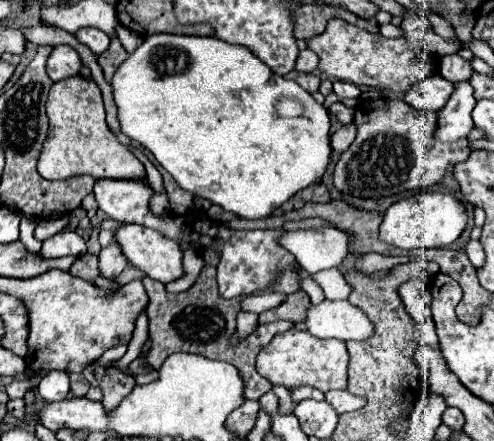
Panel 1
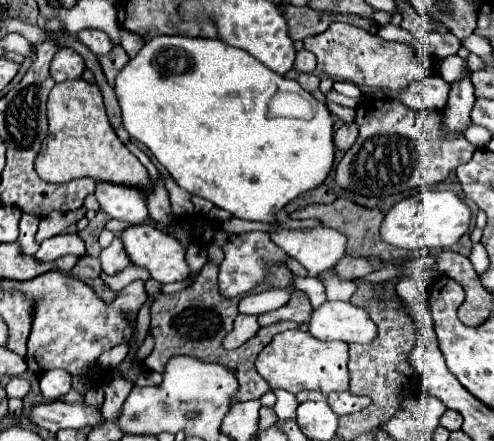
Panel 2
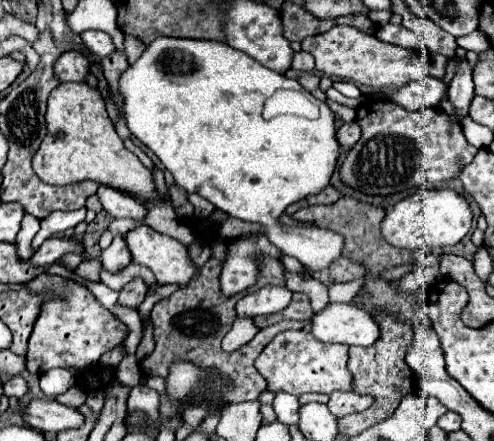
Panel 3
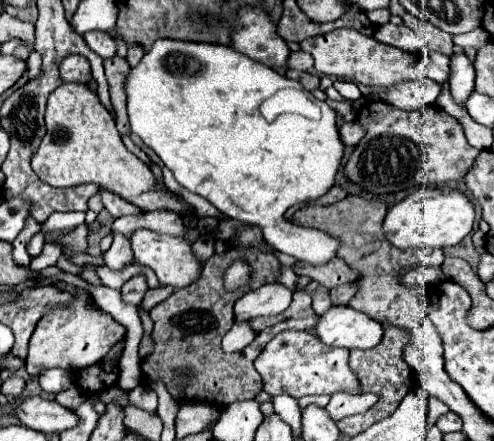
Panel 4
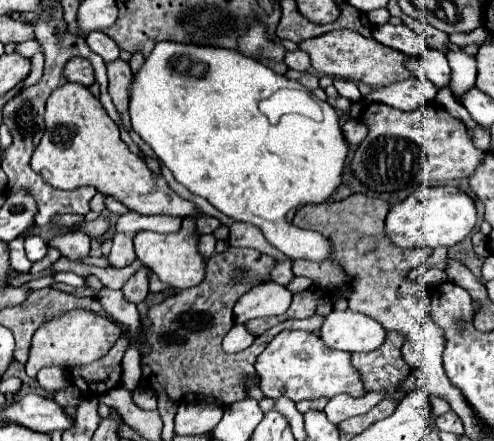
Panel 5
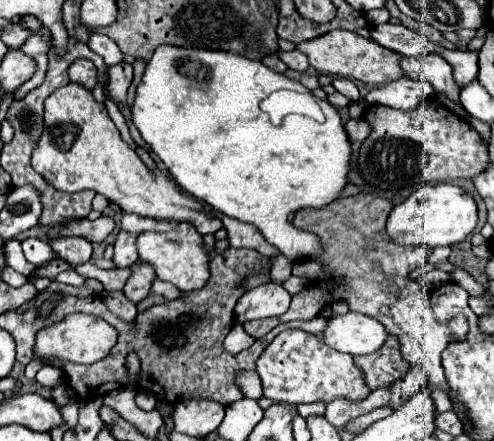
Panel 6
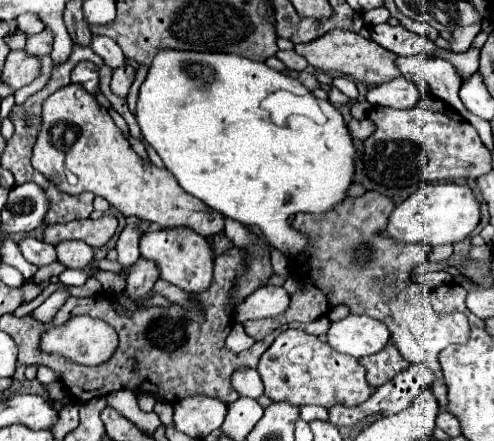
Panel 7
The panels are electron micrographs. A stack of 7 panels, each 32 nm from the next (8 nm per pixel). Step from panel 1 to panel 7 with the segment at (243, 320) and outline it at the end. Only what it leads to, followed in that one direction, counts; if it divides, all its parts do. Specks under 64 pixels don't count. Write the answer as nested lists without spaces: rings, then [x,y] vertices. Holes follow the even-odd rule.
[[[234,324],[232,326],[232,332],[228,334],[226,338],[226,346],[232,350],[232,352],[244,352],[248,348],[252,348],[254,340],[244,332],[242,324]]]

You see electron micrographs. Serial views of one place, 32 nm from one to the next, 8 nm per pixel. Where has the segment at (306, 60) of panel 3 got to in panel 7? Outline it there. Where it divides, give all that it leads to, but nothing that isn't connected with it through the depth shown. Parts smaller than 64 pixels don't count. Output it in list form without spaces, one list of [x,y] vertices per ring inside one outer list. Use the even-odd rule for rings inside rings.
[[[278,50],[278,52],[276,52],[276,58],[282,60],[284,66],[290,68],[290,70],[298,70],[298,72],[300,72],[300,70],[304,70],[304,68],[308,66],[308,62],[306,62],[300,54],[296,54],[294,50],[288,50],[288,52]]]

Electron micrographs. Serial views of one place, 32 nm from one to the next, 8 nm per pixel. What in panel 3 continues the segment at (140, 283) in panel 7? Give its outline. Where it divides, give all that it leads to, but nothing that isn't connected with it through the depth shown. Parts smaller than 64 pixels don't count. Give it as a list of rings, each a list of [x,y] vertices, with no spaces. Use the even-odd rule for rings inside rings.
[[[134,278],[120,290],[120,304],[130,306],[130,308],[138,308],[142,304],[146,292],[148,292],[148,286],[144,284],[144,280]]]

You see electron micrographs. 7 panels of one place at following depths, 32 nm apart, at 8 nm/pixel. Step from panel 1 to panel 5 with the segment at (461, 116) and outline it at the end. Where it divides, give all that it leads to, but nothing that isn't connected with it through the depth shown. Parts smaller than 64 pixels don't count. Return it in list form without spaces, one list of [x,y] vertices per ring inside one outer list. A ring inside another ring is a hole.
[[[448,50],[444,52],[448,58],[448,64],[452,68],[452,90],[454,96],[460,98],[468,88],[476,82],[476,56],[466,54],[464,50]]]

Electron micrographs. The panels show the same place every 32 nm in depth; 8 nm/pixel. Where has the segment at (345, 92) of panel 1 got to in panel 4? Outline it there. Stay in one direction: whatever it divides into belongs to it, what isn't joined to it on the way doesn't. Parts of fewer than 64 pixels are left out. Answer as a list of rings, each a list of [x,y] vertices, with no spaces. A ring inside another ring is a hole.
[[[334,80],[334,88],[348,100],[358,100],[362,94],[360,90],[356,88],[354,82],[346,82],[346,80]]]

